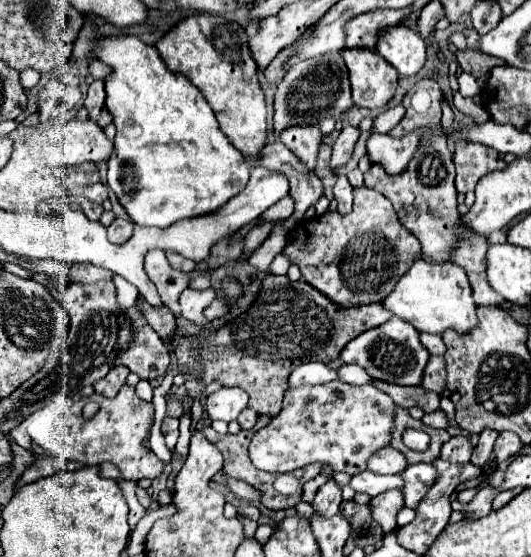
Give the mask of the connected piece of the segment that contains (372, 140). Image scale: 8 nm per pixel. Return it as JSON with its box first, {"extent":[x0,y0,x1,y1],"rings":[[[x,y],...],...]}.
{"extent":[366,133,419,175],"rings":[[[371,133],[366,142],[366,154],[371,163],[381,163],[383,169],[391,175],[403,171],[415,153],[419,133],[411,133],[403,139],[393,139],[383,133]]]}

